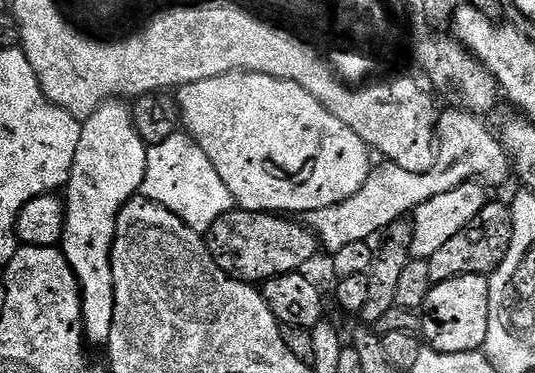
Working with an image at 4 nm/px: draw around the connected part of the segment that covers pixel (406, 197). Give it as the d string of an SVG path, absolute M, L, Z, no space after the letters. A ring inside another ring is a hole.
M461 110L443 111L438 117L436 129L438 158L432 170L424 174L412 174L400 166L382 162L371 171L366 185L352 198L336 206L305 213L304 223L318 238L319 245L333 254L344 250L352 242L367 242L370 236L385 233L392 222L414 213L424 202L436 198L436 194L448 194L456 186L481 181L483 185L502 184L512 176L512 161L502 148L502 141L485 124L481 115ZM479 176L479 177L478 177ZM378 232L378 233L377 233Z

